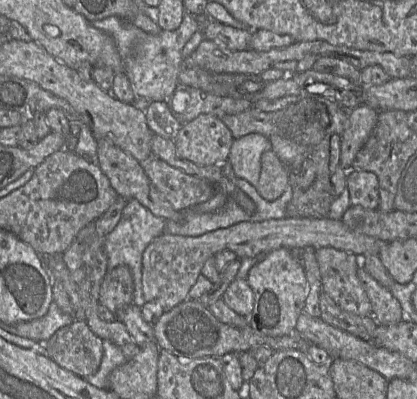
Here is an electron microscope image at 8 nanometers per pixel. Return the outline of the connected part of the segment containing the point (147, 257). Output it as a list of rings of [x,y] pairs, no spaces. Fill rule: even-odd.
[[[328,216],[285,217],[264,221],[244,221],[228,228],[207,232],[197,237],[162,234],[155,238],[144,250],[142,257],[142,290],[146,302],[158,301],[169,311],[188,298],[192,286],[197,282],[206,260],[223,250],[231,250],[240,259],[267,254],[279,248],[302,251],[306,247],[316,249],[332,247],[351,252],[358,257],[368,254],[379,255],[387,242],[356,233],[341,220]]]

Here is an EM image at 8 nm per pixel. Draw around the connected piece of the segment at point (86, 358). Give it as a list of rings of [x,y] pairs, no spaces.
[[[74,320],[57,330],[44,345],[50,359],[80,377],[96,373],[103,357],[103,341],[86,321]]]

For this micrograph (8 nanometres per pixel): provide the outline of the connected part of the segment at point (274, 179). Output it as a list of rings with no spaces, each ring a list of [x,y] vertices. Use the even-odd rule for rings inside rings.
[[[272,149],[261,155],[261,172],[257,190],[267,201],[278,199],[285,191],[290,178],[290,169]]]

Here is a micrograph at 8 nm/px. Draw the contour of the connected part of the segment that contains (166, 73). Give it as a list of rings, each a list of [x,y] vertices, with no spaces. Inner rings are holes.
[[[186,12],[182,23],[176,30],[161,30],[158,34],[147,33],[116,16],[89,22],[93,27],[113,38],[123,61],[123,72],[133,86],[137,98],[146,103],[156,101],[167,103],[167,99],[179,84],[178,77],[184,61],[182,50],[191,36],[199,29],[198,18]]]

